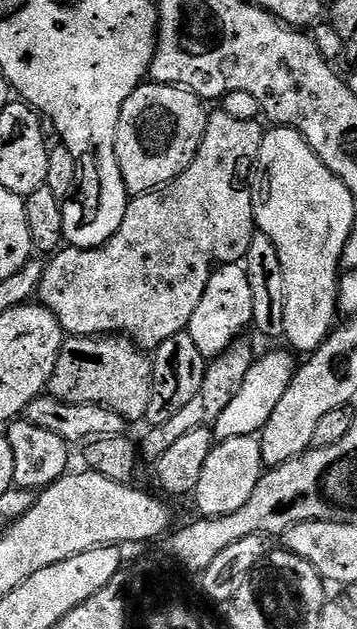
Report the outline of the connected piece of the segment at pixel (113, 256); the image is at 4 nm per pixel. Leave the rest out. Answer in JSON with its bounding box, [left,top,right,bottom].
[37,111,265,351]

